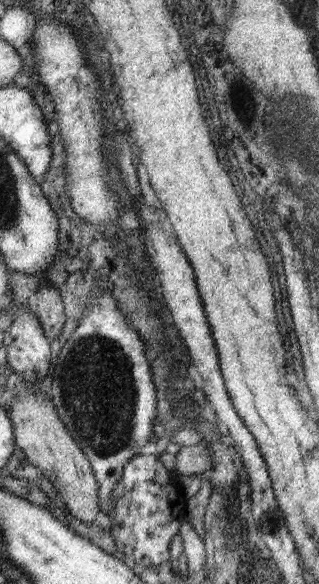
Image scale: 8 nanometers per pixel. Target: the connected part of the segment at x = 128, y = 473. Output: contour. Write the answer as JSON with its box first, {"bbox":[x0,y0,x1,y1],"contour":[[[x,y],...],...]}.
{"bbox":[109,455,180,568],"contour":[[[134,455],[122,469],[120,480],[111,490],[113,505],[109,508],[112,538],[115,545],[130,559],[144,566],[155,568],[170,558],[170,541],[178,535],[179,525],[174,511],[180,504],[170,500],[176,487],[170,479],[170,471],[157,455]]]}

